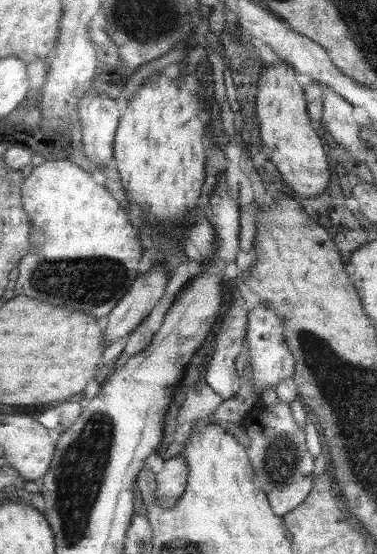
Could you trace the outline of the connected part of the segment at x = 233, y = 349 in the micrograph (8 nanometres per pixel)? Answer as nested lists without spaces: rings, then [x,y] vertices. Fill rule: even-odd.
[[[227,280],[227,285],[231,286],[231,296],[229,296],[228,314],[223,316],[223,326],[217,332],[217,339],[215,340],[215,350],[212,359],[207,365],[207,372],[205,372],[205,382],[209,387],[223,400],[231,400],[239,391],[241,380],[239,373],[237,373],[236,358],[245,348],[246,332],[247,332],[247,310],[245,308],[245,298],[242,296],[237,282]]]

